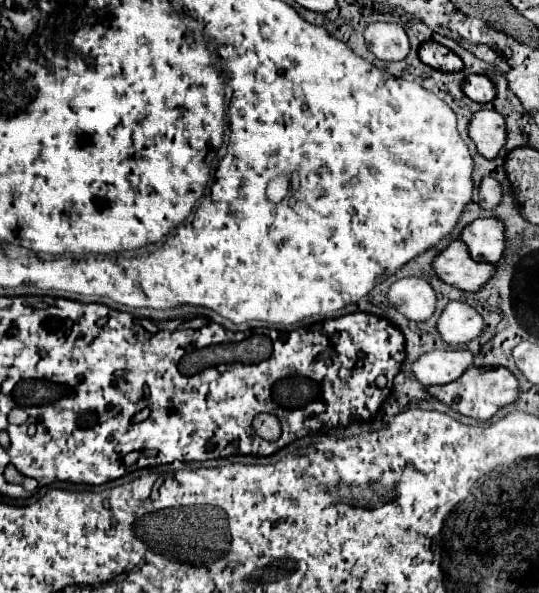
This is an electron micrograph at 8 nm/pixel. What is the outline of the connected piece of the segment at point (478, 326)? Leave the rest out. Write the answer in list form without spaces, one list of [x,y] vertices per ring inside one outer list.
[[[451,301],[437,319],[437,331],[449,345],[469,343],[483,331],[483,319],[471,305],[463,301]]]

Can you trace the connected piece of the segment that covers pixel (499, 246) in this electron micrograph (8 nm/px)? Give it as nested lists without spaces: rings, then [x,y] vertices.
[[[493,217],[465,225],[459,239],[467,245],[469,255],[481,263],[497,263],[505,251],[503,223]]]

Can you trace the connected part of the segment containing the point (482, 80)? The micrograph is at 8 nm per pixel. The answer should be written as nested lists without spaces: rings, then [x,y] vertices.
[[[467,75],[467,79],[461,83],[461,89],[469,99],[477,103],[489,103],[495,97],[495,85],[487,75]]]

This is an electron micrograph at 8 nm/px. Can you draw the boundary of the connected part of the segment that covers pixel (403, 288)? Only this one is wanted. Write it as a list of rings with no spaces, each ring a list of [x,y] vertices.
[[[405,277],[395,281],[387,293],[389,303],[409,321],[425,321],[435,311],[435,291],[421,277]]]

